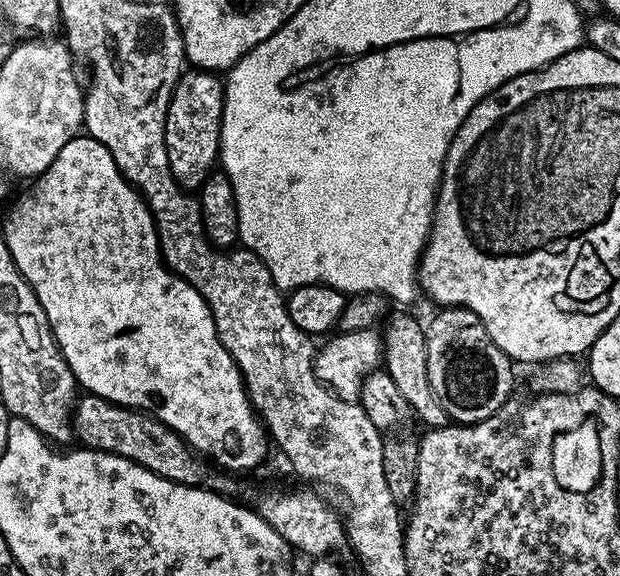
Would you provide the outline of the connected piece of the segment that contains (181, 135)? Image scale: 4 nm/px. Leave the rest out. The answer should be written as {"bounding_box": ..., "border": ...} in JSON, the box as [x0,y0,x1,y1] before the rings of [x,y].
{"bounding_box":[163,67,224,191],"border":[[[191,67],[180,76],[179,84],[171,92],[163,142],[167,169],[184,191],[199,190],[216,168],[220,156],[219,127],[223,119],[224,88],[224,78],[218,72]]]}

